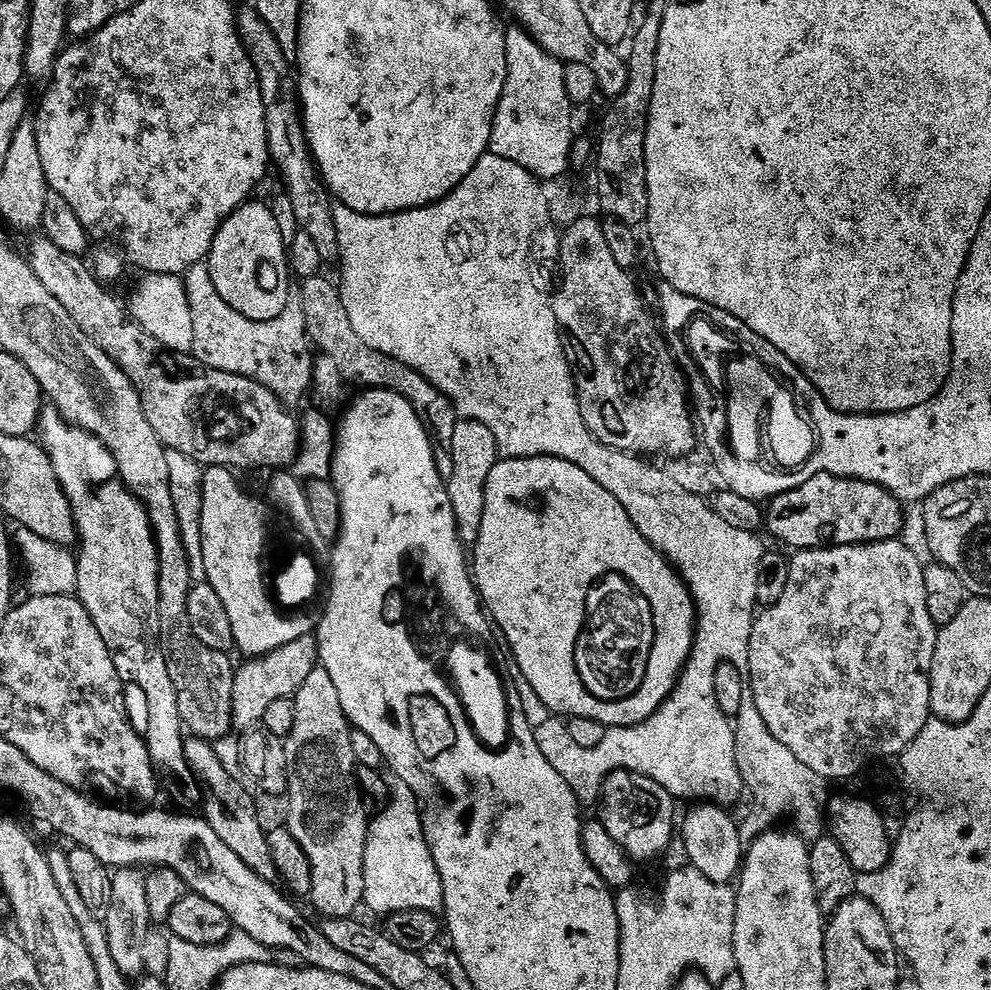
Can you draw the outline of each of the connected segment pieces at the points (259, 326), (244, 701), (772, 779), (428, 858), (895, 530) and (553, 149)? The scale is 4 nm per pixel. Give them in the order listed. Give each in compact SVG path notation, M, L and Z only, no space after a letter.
M207 263L194 266L190 271L185 272L183 277L184 289L186 290L186 298L190 302L190 319L194 322L194 346L191 350L191 355L196 359L201 360L207 368L213 368L214 370L222 370L223 372L229 372L230 374L238 374L239 376L245 376L251 380L257 380L262 386L266 386L266 390L270 390L278 399L280 399L284 405L293 406L304 395L309 395L310 389L313 387L313 365L314 365L314 345L310 337L308 337L308 331L306 330L306 314L302 310L299 299L289 299L286 310L282 310L282 314L278 314L278 318L270 318L266 322L254 322L250 318L246 318L242 314L238 314L238 310L234 310L234 306L226 306L226 302L222 302L222 294L218 294L218 289L214 286L214 278L210 278L210 270Z
M315 635L294 638L281 648L270 650L264 656L245 659L244 665L235 669L234 698L232 699L232 727L247 730L262 725L263 715L278 699L295 697L296 691L318 667L320 652L316 648Z
M750 686L742 690L740 710L734 717L735 753L739 773L751 798L746 816L739 821L739 838L747 846L760 834L771 831L780 818L794 810L795 831L809 844L821 839L826 830L824 809L830 799L829 781L803 765L785 745L770 733L754 701Z
M389 775L386 781L390 799L369 823L368 841L364 847L364 904L372 912L381 912L384 918L406 910L439 913L444 906L442 878L426 842L420 803L406 782L394 775Z
M823 472L811 476L802 486L791 488L771 497L766 504L766 532L776 540L789 544L792 550L809 548L837 548L851 544L873 544L879 540L895 540L904 528L905 505L882 486L865 480L851 480L845 476L835 476Z
M519 26L509 27L504 33L506 38L506 86L502 90L502 98L496 107L492 123L491 155L510 158L510 162L518 162L522 170L530 170L537 180L559 180L557 172L564 168L565 160L571 159L574 143L572 136L572 99L566 94L564 81L564 64L554 58L528 32Z

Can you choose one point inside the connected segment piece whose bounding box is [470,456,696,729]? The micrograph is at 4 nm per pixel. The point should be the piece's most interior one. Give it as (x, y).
(548, 530)

